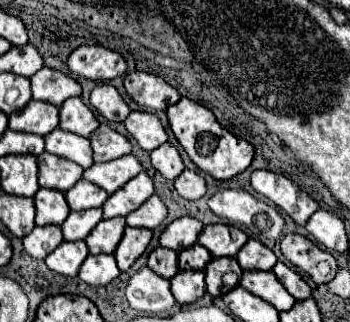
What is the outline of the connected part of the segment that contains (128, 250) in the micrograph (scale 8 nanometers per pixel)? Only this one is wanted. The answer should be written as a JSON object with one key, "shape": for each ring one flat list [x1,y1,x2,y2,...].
{"shape":[[125,227,125,235,115,249,117,267,121,271,127,271,135,263,135,259,141,257,141,253,147,249,149,241,151,241,151,231,149,229]]}

